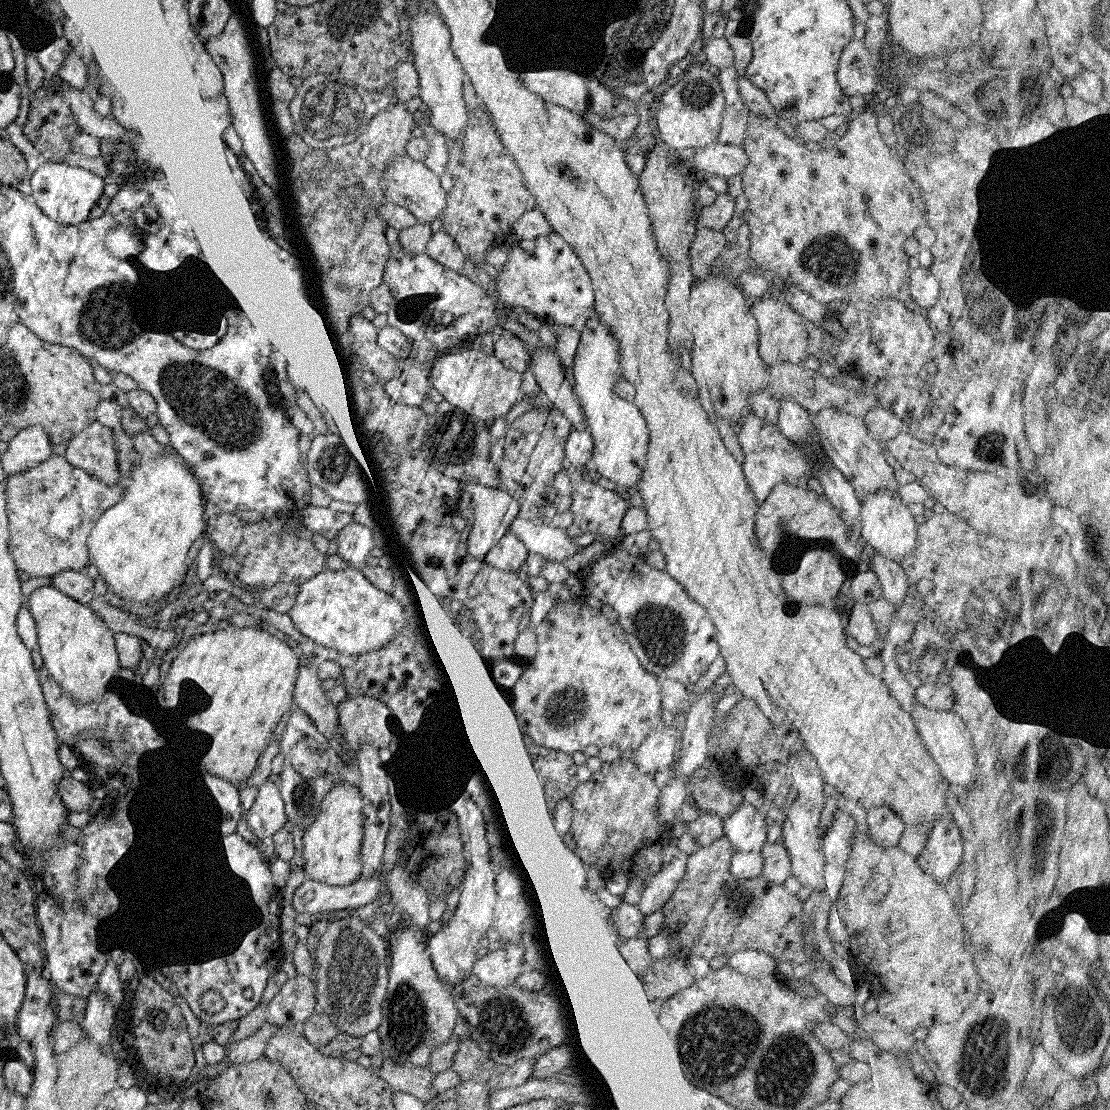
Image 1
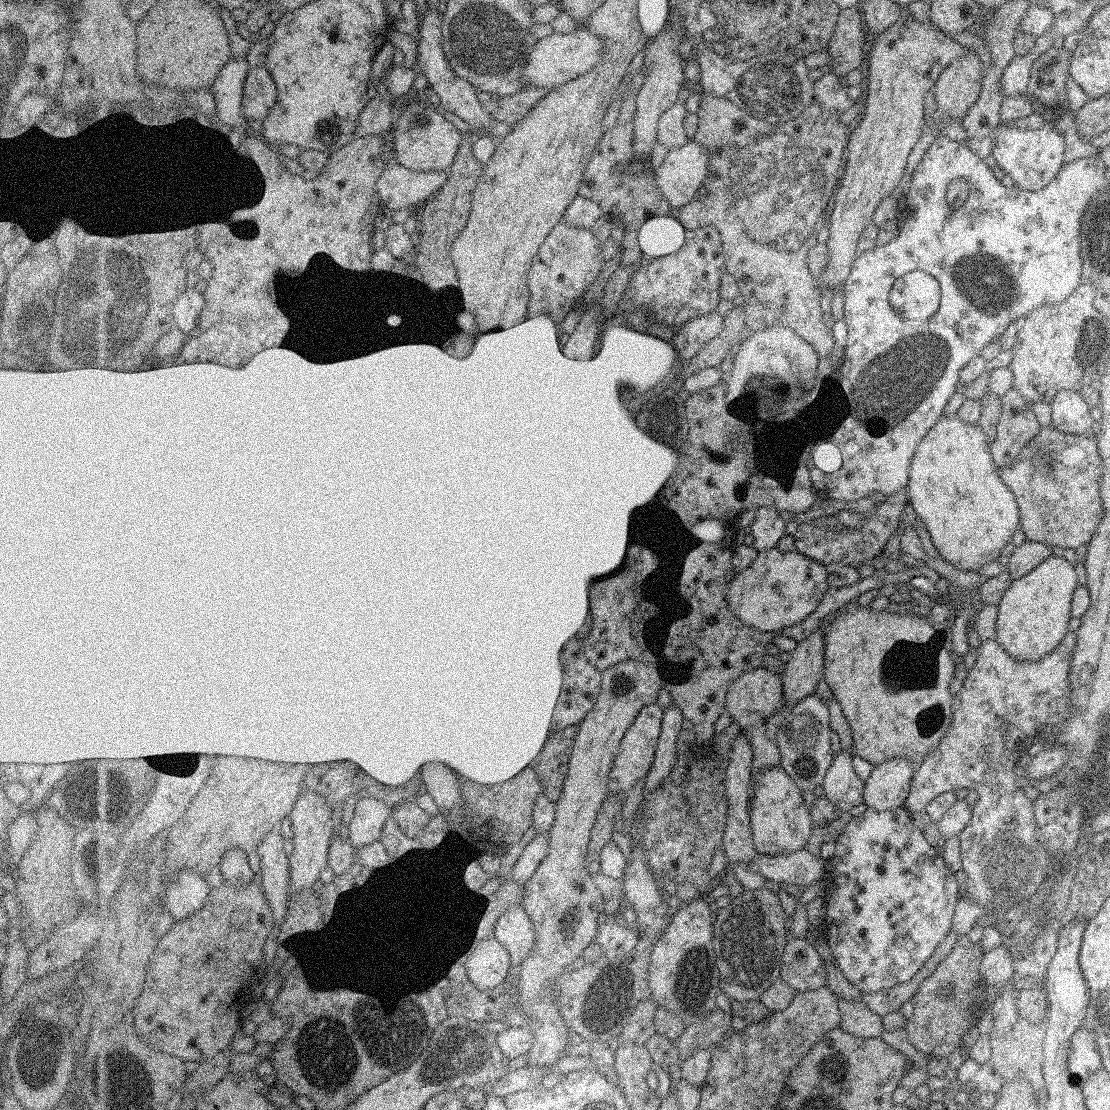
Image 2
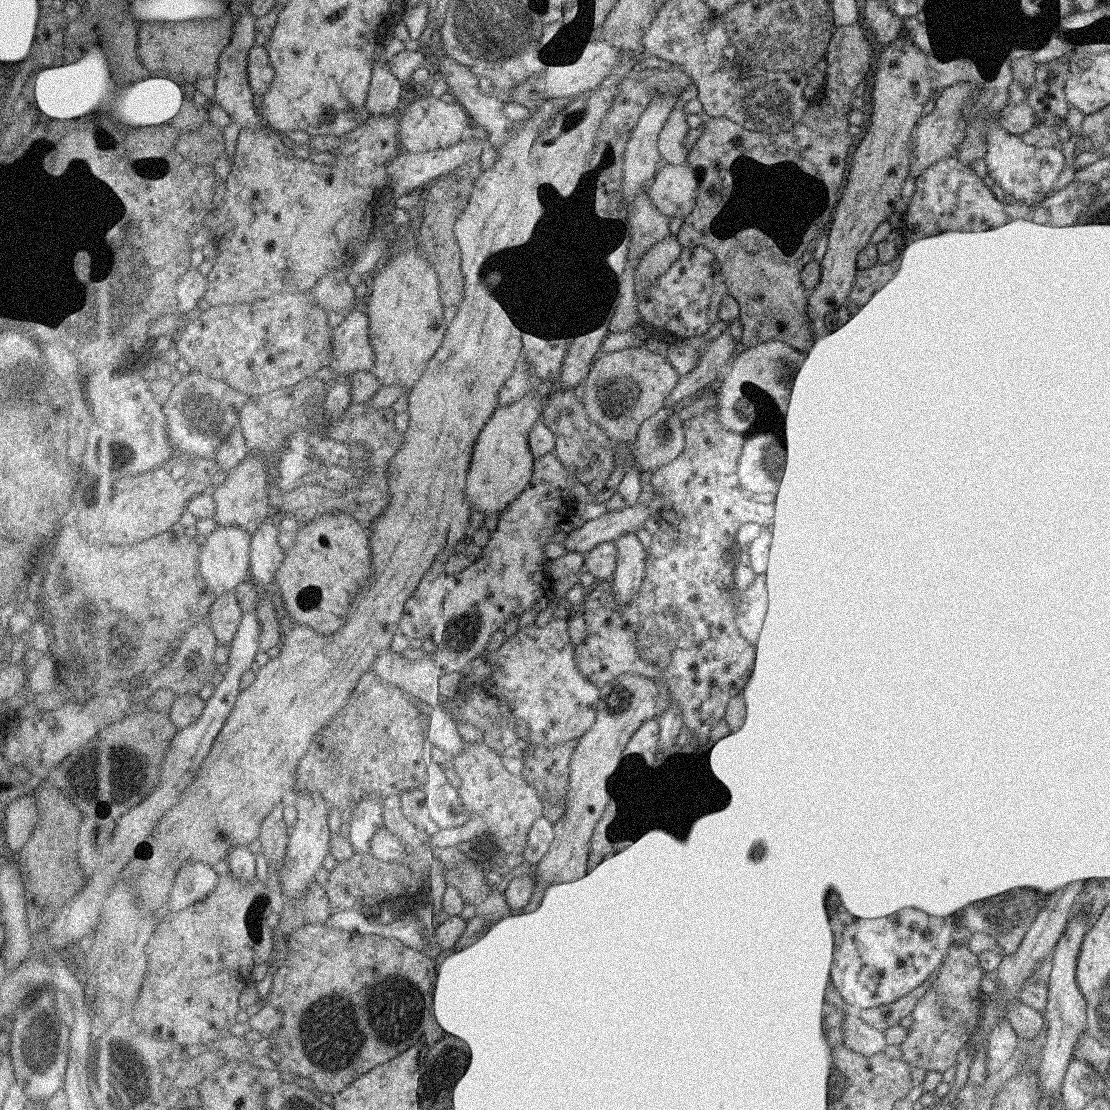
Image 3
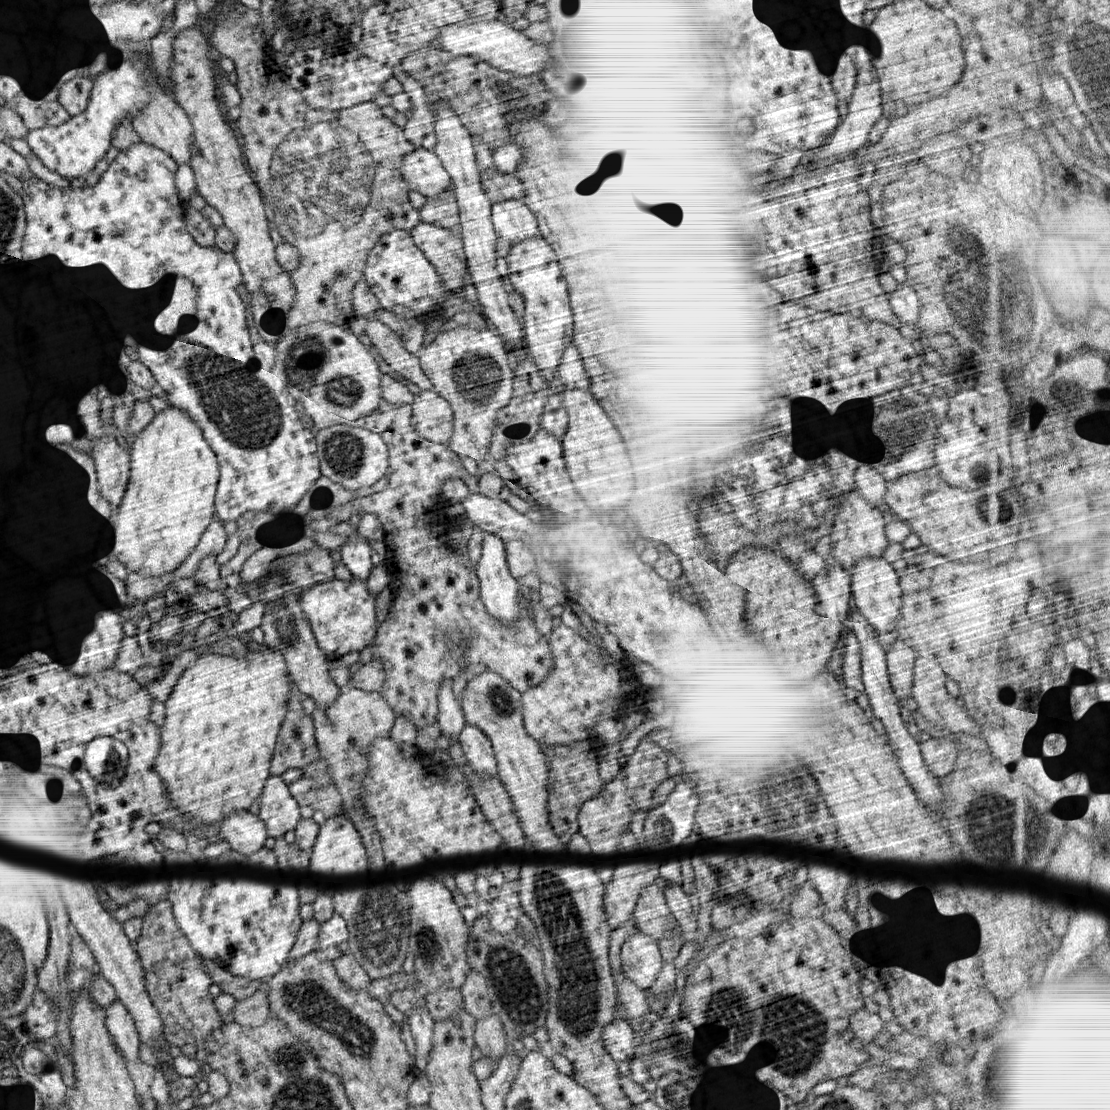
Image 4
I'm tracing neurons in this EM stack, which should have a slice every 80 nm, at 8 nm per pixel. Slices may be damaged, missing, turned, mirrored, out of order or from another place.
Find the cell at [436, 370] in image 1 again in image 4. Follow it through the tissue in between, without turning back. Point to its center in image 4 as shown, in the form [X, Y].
[470, 367]

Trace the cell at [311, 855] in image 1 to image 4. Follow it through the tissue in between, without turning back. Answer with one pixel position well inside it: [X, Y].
[338, 862]

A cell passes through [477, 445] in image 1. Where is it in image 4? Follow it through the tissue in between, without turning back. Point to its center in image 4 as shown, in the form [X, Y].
[432, 416]

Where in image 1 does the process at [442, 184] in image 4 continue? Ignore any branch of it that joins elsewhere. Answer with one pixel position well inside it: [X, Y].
[409, 182]

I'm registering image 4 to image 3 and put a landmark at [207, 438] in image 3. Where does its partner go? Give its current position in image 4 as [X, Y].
[890, 457]

